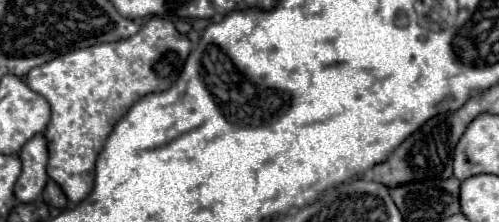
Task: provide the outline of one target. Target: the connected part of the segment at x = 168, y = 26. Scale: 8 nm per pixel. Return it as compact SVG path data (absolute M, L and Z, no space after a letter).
M152 17L144 23L144 27L134 37L128 37L128 39L116 41L116 43L100 43L100 45L92 45L86 49L70 51L70 53L60 55L40 67L34 67L26 75L28 87L34 89L36 93L44 95L52 107L52 117L50 117L48 129L44 133L44 137L48 141L48 151L50 151L48 175L62 187L68 201L80 203L92 191L96 157L98 157L106 137L110 135L112 127L118 123L118 119L122 119L128 113L128 109L132 107L132 103L136 99L140 99L148 93L154 93L154 91L168 89L182 73L188 53L190 53L188 37L180 35L170 21L166 21L162 17Z

